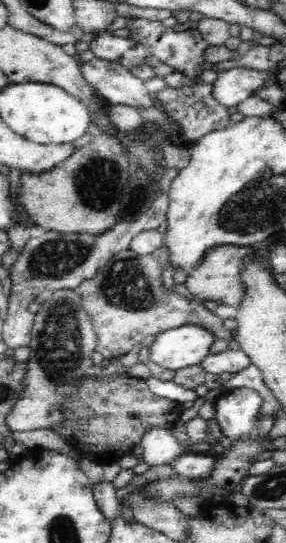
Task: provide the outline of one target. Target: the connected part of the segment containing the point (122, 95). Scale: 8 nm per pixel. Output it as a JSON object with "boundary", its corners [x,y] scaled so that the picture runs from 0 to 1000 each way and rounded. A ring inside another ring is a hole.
{"boundary":[[[329,105],[311,114],[283,112],[280,131],[308,155],[385,193],[538,195],[538,177],[510,164],[503,149],[423,118]]]}

